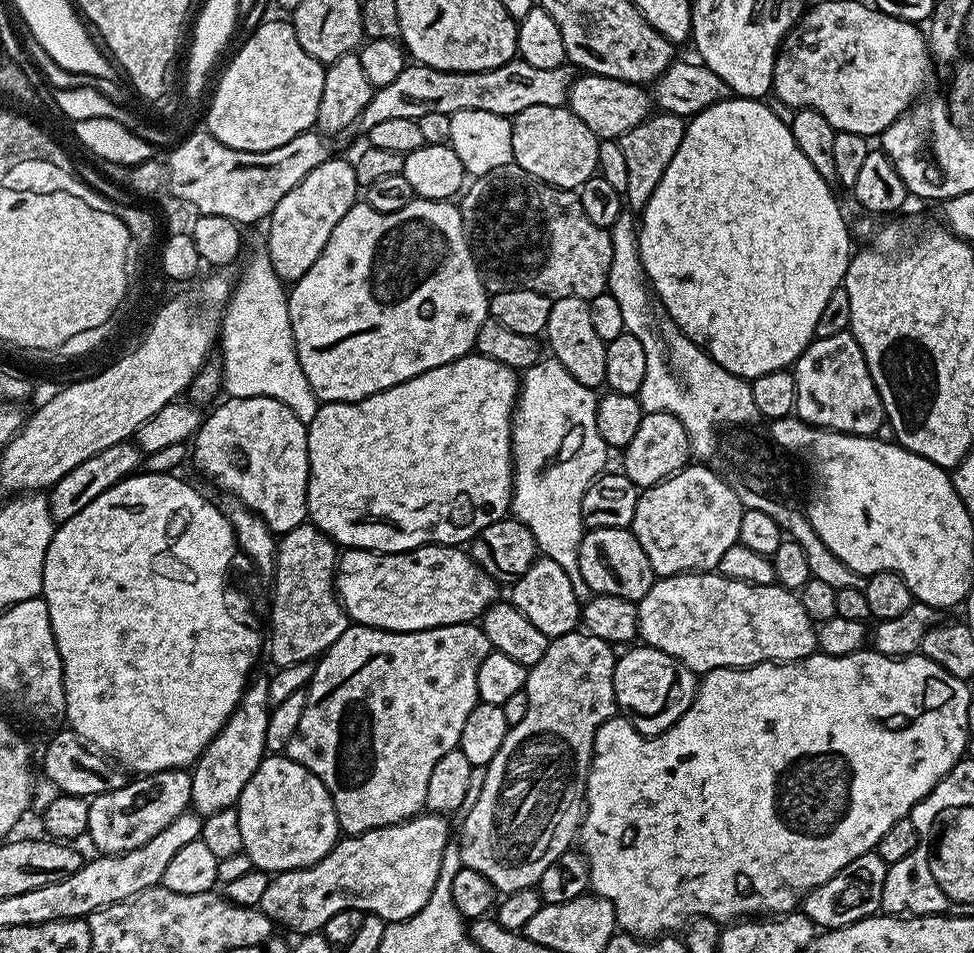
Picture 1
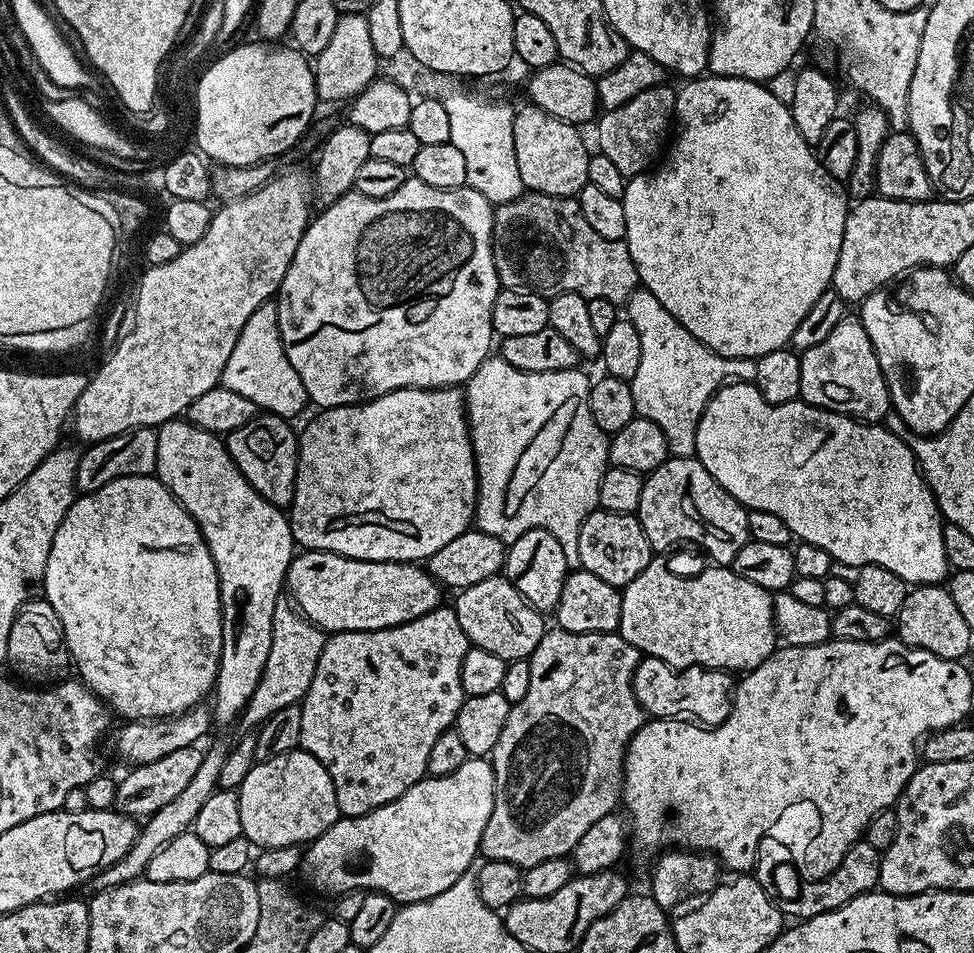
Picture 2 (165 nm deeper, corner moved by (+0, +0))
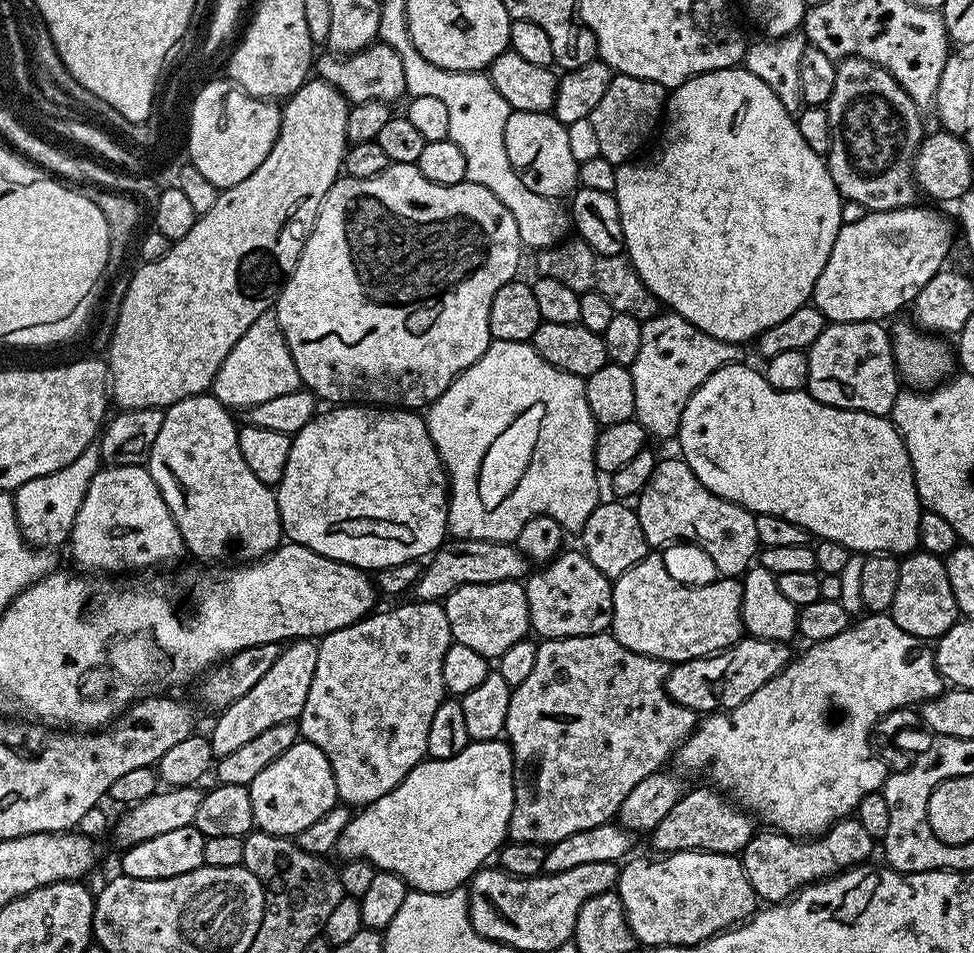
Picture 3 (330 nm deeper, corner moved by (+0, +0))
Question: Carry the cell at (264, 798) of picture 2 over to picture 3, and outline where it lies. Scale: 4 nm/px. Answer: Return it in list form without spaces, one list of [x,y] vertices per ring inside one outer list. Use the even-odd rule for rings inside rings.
[[[303,738],[297,740],[294,746],[290,746],[290,750],[282,754],[282,758],[274,758],[274,762],[270,762],[270,766],[266,766],[266,770],[262,770],[262,774],[258,774],[258,778],[254,778],[254,782],[247,785],[247,790],[250,794],[250,806],[254,806],[255,827],[275,836],[294,838],[299,832],[306,830],[306,826],[318,822],[322,814],[326,814],[338,804],[334,774],[330,770],[326,754],[322,754],[318,746]]]

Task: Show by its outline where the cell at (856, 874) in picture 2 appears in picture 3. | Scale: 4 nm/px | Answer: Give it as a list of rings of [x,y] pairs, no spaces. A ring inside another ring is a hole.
[[[845,818],[831,824],[827,832],[811,838],[797,838],[788,836],[784,832],[775,830],[757,831],[750,838],[742,853],[742,863],[746,870],[746,878],[750,878],[750,886],[754,886],[757,897],[769,905],[785,903],[789,898],[796,895],[801,888],[815,884],[817,880],[827,880],[829,876],[837,876],[848,868],[859,868],[860,865],[869,863],[873,858],[872,851],[877,851],[878,844],[870,838],[870,834],[862,827],[862,822],[855,818]]]

